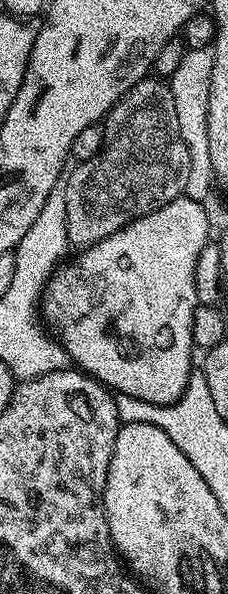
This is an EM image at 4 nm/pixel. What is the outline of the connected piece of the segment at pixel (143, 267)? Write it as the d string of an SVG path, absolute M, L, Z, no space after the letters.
M174 198L165 208L134 218L113 236L82 247L72 262L67 260L56 266L41 295L41 318L65 348L68 359L116 395L172 406L185 392L193 373L193 316L201 305L195 279L197 260L212 241L211 233L209 216L197 200Z

